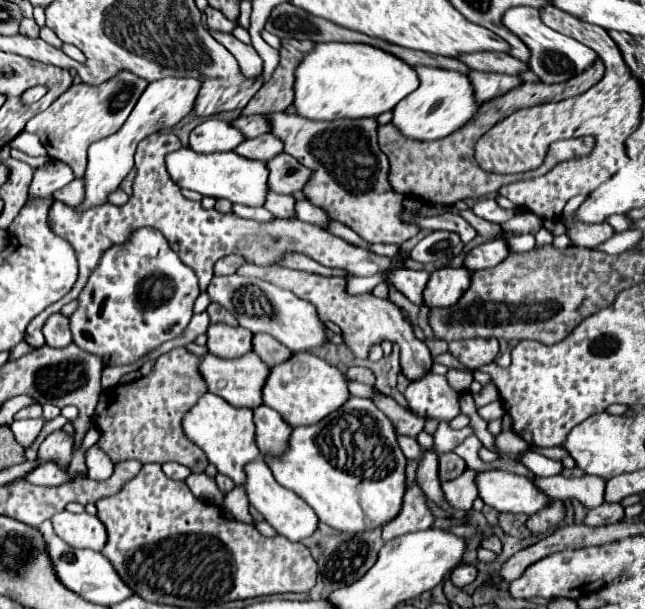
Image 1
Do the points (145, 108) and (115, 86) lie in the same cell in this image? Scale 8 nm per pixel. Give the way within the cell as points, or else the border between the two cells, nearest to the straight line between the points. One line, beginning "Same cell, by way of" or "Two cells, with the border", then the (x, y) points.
Two cells, with the border (113, 134), (117, 133), (126, 122), (136, 103), (140, 100), (142, 93), (148, 88), (149, 82)

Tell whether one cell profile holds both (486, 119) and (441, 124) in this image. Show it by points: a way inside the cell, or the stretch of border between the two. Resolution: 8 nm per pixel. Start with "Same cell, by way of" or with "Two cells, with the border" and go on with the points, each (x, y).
Two cells, with the border (419, 141), (437, 141), (448, 137), (448, 135), (460, 132), (476, 117), (479, 111), (479, 104)

